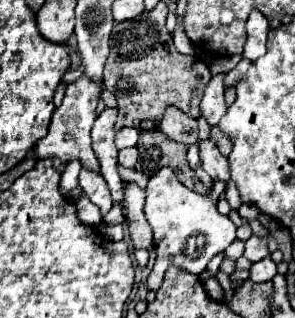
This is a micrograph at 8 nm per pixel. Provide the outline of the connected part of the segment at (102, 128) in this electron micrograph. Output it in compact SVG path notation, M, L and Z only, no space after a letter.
M105 108L101 116L97 116L91 138L93 138L93 150L95 156L99 158L101 164L101 176L107 180L111 188L113 202L119 204L123 200L123 180L119 178L117 172L117 146L115 146L115 120L117 120L117 110L115 108Z

